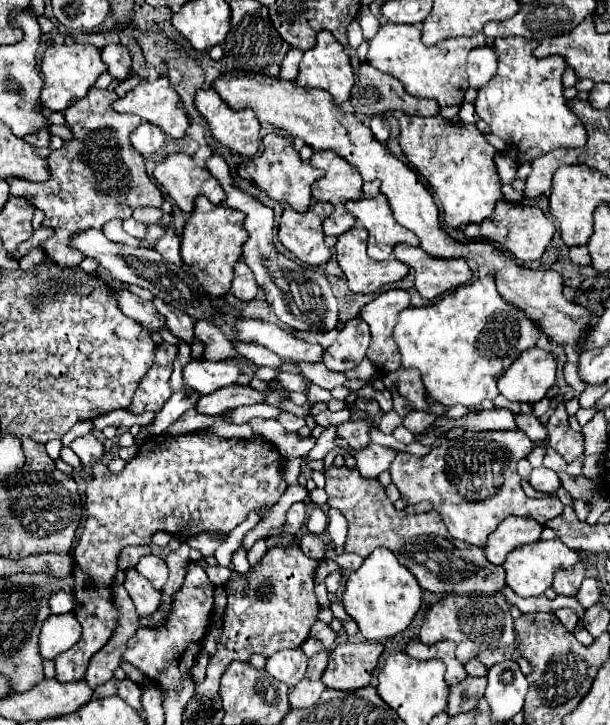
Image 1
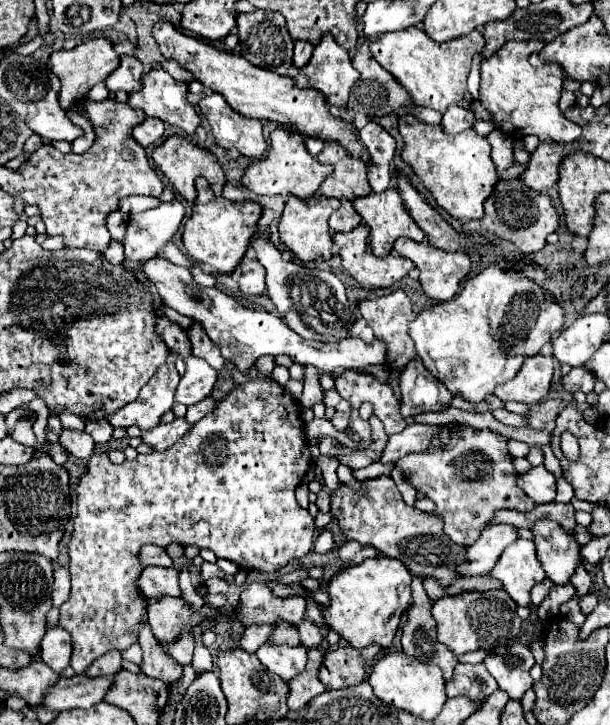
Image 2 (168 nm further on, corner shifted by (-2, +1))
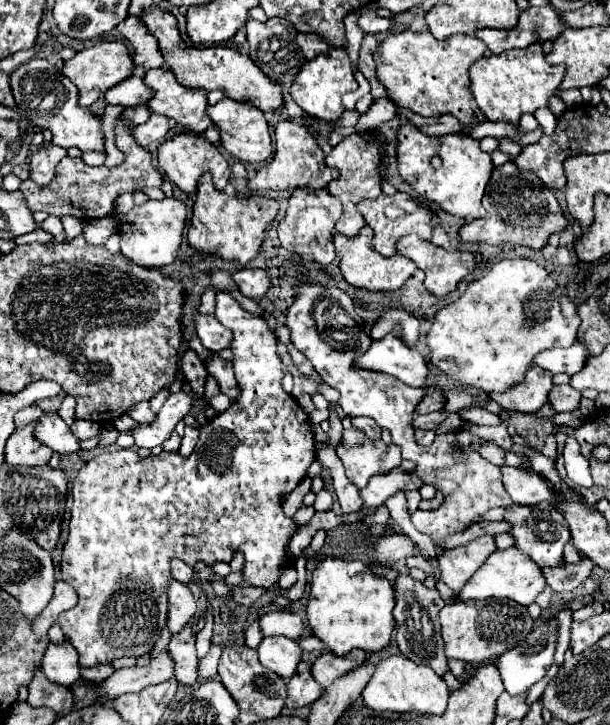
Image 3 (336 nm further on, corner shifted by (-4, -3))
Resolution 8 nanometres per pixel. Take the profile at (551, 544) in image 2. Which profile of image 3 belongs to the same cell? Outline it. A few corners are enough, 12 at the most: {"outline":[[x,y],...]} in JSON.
{"outline":[[511,506],[515,546],[541,568],[563,566],[569,528],[549,512]]}

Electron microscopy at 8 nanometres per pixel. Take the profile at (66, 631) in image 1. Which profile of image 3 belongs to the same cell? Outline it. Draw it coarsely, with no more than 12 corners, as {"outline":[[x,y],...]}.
{"outline":[[49,644],[43,674],[61,686],[79,680],[75,648]]}

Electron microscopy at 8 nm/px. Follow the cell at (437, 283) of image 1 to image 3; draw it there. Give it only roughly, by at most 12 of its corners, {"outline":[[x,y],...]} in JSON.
{"outline":[[415,234],[397,252],[425,272],[425,288],[451,294],[475,270],[471,252],[449,252]]}

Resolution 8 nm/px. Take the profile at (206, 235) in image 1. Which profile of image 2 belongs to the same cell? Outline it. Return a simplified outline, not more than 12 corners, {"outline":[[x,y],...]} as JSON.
{"outline":[[197,178],[183,226],[193,260],[231,274],[263,206],[215,196]]}

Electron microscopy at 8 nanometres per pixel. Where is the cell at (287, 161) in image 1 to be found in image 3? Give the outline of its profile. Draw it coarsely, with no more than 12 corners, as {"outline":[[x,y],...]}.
{"outline":[[279,122],[275,156],[249,190],[311,192],[339,172],[299,122]]}

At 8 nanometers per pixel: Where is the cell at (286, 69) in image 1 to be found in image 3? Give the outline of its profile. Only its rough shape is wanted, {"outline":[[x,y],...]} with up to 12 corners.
{"outline":[[299,34],[299,48],[311,60],[327,54],[331,46],[315,34]]}

